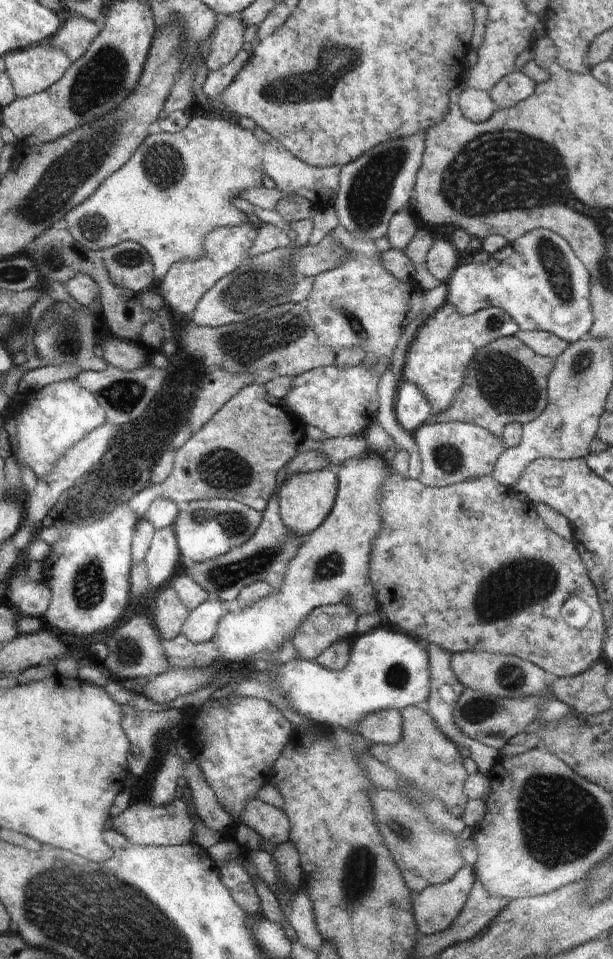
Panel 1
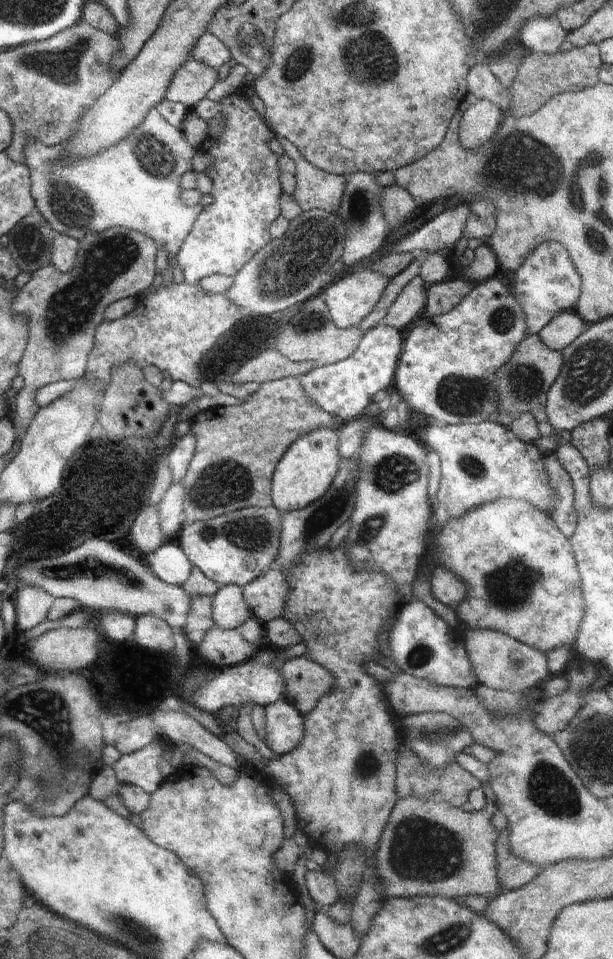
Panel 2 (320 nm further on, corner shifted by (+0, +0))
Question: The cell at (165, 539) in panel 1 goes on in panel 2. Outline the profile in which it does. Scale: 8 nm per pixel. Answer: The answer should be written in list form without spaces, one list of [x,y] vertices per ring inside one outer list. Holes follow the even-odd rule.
[[[174,481],[157,506],[164,542],[177,541],[178,532],[180,532],[182,526],[186,523],[183,511],[184,495],[182,482]]]

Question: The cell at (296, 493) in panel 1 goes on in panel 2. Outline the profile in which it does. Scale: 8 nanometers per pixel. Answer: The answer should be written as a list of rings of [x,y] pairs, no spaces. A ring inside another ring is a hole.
[[[328,427],[315,428],[293,440],[272,475],[273,505],[281,512],[295,511],[324,496],[338,474],[338,462],[342,458],[338,445],[336,430]]]

